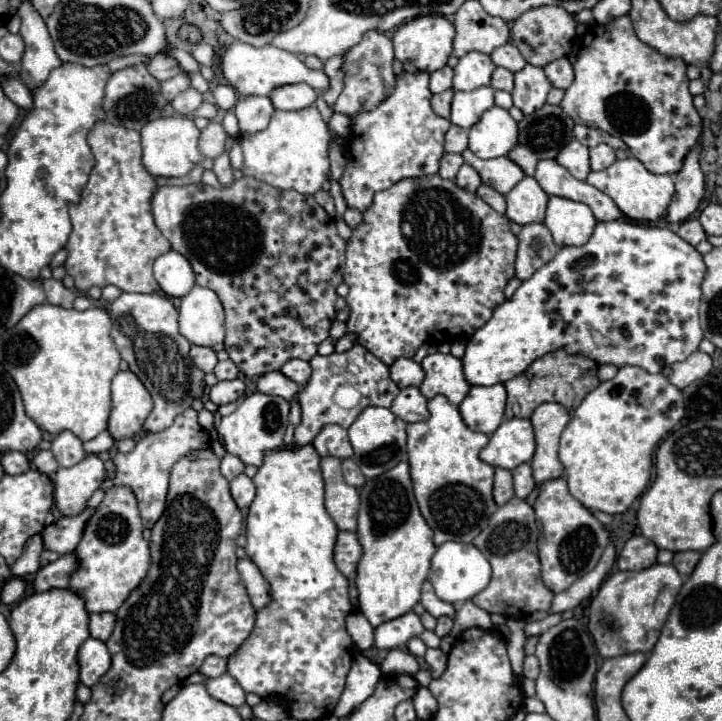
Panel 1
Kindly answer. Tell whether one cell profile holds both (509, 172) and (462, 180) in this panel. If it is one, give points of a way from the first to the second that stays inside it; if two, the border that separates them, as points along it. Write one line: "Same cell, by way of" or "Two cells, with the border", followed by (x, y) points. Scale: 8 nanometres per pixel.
Two cells, with the border (464, 163), (475, 168), (475, 171), (481, 176), (482, 184)

